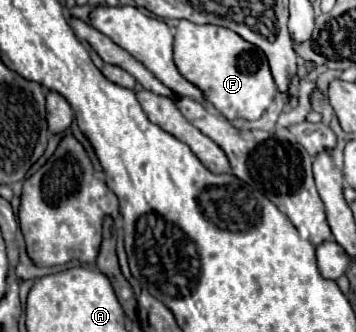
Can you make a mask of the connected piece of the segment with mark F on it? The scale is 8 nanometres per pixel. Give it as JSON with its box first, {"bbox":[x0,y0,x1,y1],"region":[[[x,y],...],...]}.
{"bbox":[175,20,277,120],"region":[[[179,20],[175,28],[175,64],[227,120],[257,120],[277,94],[265,54],[223,26],[199,26],[189,20]]]}

